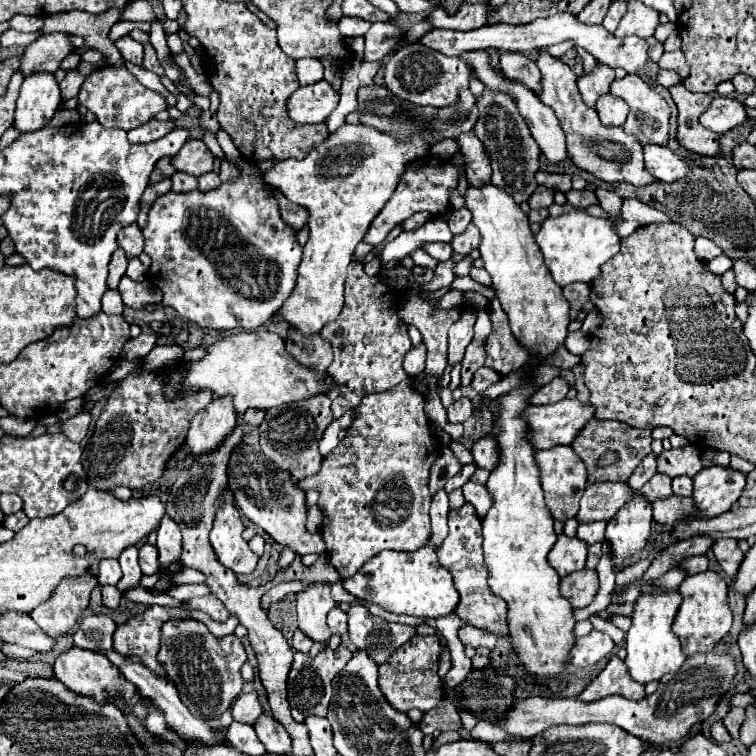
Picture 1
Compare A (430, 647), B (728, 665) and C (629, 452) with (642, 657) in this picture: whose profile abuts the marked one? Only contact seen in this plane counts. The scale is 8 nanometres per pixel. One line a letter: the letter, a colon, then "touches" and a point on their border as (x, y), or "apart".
A: apart
B: touches (674, 670)
C: apart

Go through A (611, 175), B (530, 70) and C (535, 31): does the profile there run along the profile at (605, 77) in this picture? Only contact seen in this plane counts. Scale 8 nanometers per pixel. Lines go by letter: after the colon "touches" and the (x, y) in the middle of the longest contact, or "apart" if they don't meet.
A: touches (581, 95)
B: apart
C: touches (605, 64)

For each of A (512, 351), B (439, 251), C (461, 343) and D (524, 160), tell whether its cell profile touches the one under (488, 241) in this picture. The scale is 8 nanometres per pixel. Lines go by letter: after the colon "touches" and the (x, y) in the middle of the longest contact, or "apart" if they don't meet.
A: touches (518, 340)
B: apart
C: apart
D: touches (505, 191)

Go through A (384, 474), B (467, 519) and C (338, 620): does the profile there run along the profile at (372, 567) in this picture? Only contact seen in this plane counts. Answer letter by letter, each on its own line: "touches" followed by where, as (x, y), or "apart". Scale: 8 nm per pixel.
A: touches (393, 550)
B: touches (451, 576)
C: apart

